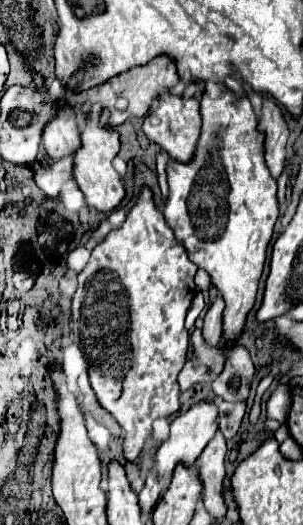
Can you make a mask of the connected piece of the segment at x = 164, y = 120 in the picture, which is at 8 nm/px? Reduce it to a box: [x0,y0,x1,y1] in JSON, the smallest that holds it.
[142,93,200,161]

